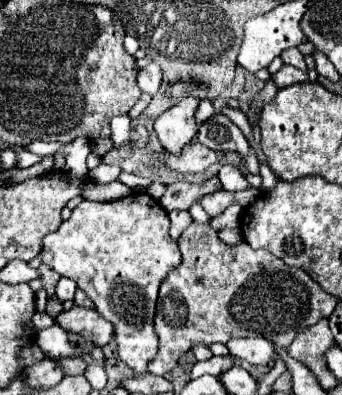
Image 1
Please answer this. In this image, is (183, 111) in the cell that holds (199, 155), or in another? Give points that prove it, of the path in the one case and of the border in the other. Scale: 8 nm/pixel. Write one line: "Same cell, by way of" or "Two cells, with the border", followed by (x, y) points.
Two cells, with the border (165, 149), (172, 154), (178, 155), (182, 153), (186, 144), (196, 140)

